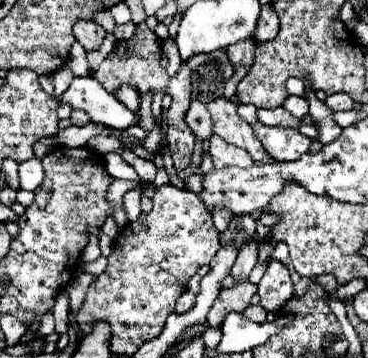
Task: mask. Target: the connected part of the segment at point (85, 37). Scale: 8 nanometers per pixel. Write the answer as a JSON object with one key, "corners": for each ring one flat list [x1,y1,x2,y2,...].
{"corners":[[76,21,74,27,72,27,72,33,74,33,74,39,86,49,86,51,94,51,102,45,104,37,106,37,106,31,94,23,94,21]]}

